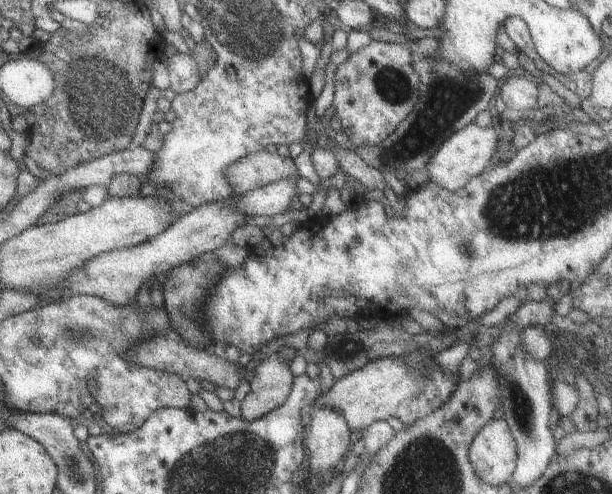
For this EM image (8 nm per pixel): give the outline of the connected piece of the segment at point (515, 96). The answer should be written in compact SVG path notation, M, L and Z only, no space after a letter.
M524 76L510 77L499 86L498 97L502 98L506 108L524 113L536 105L537 87L537 79L525 79Z

